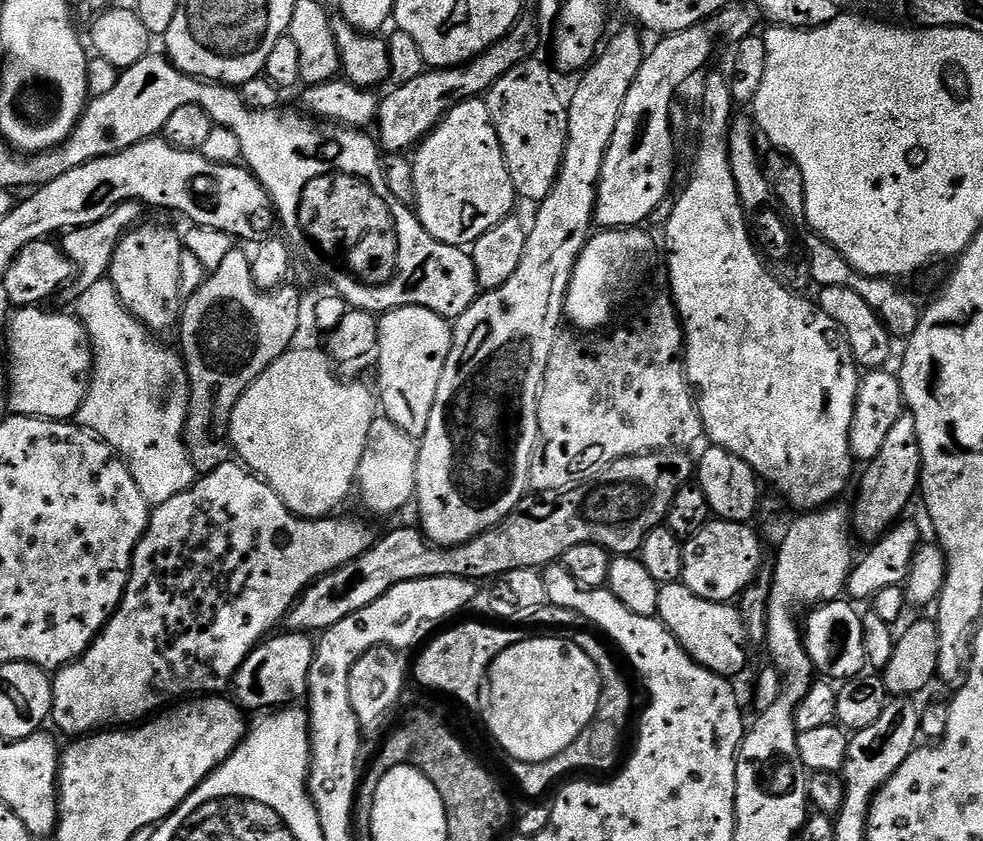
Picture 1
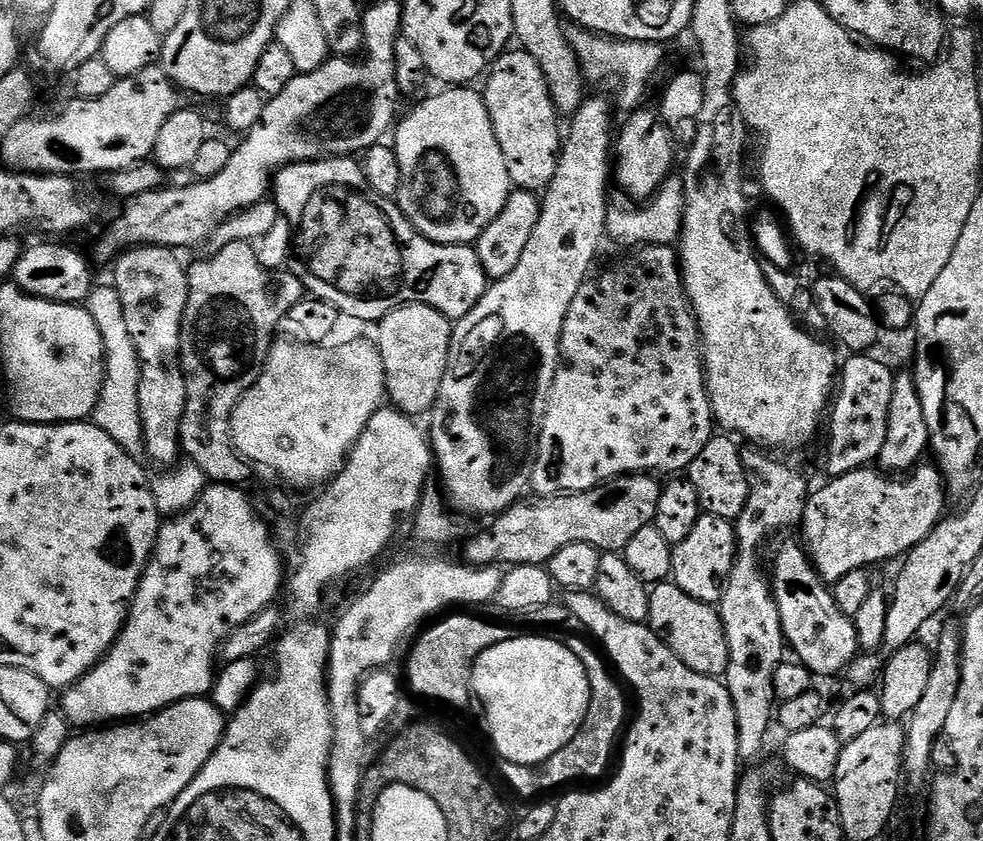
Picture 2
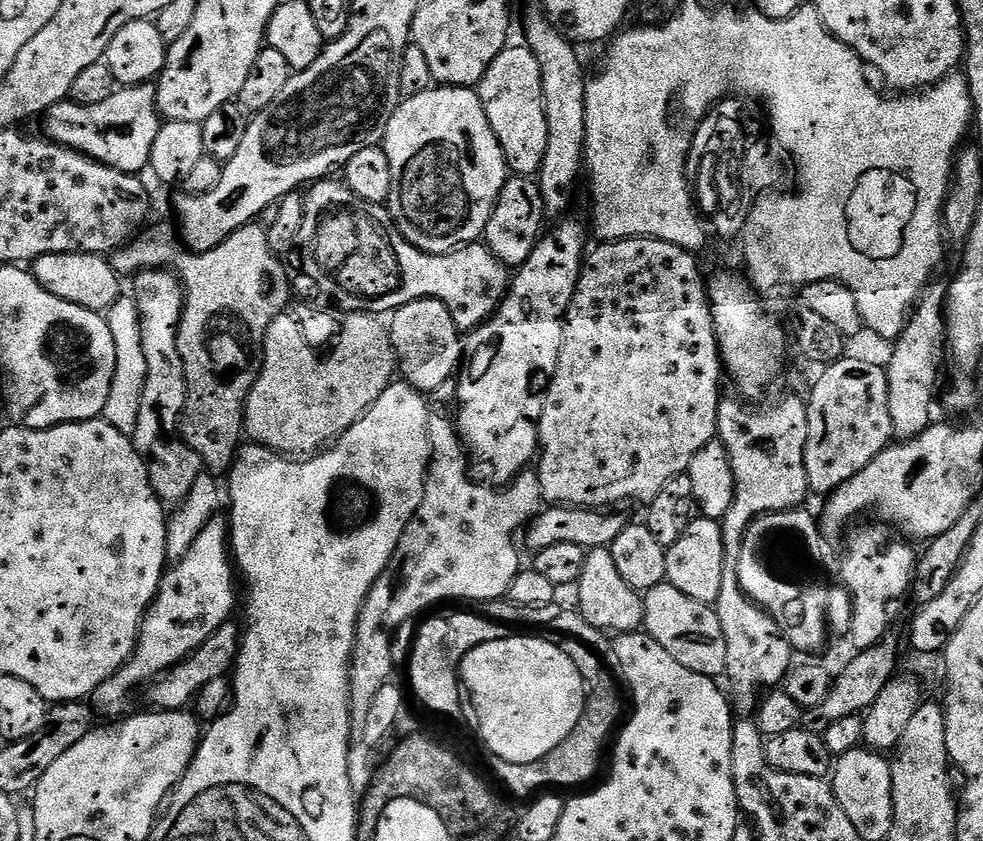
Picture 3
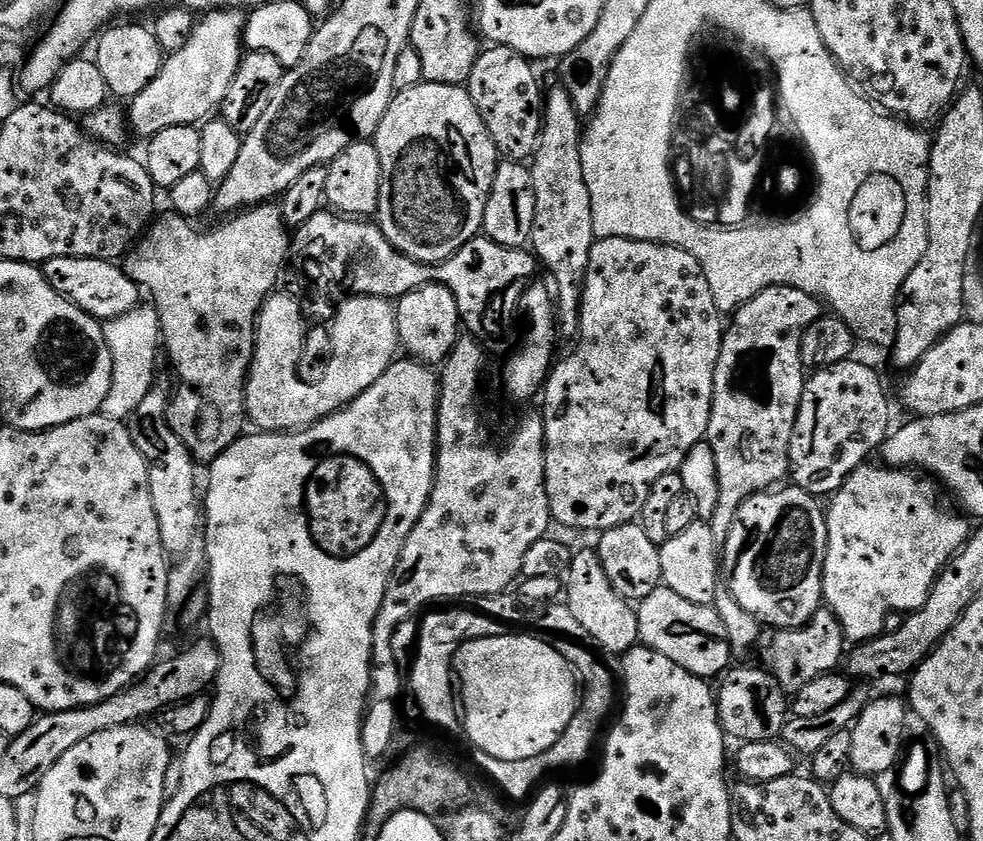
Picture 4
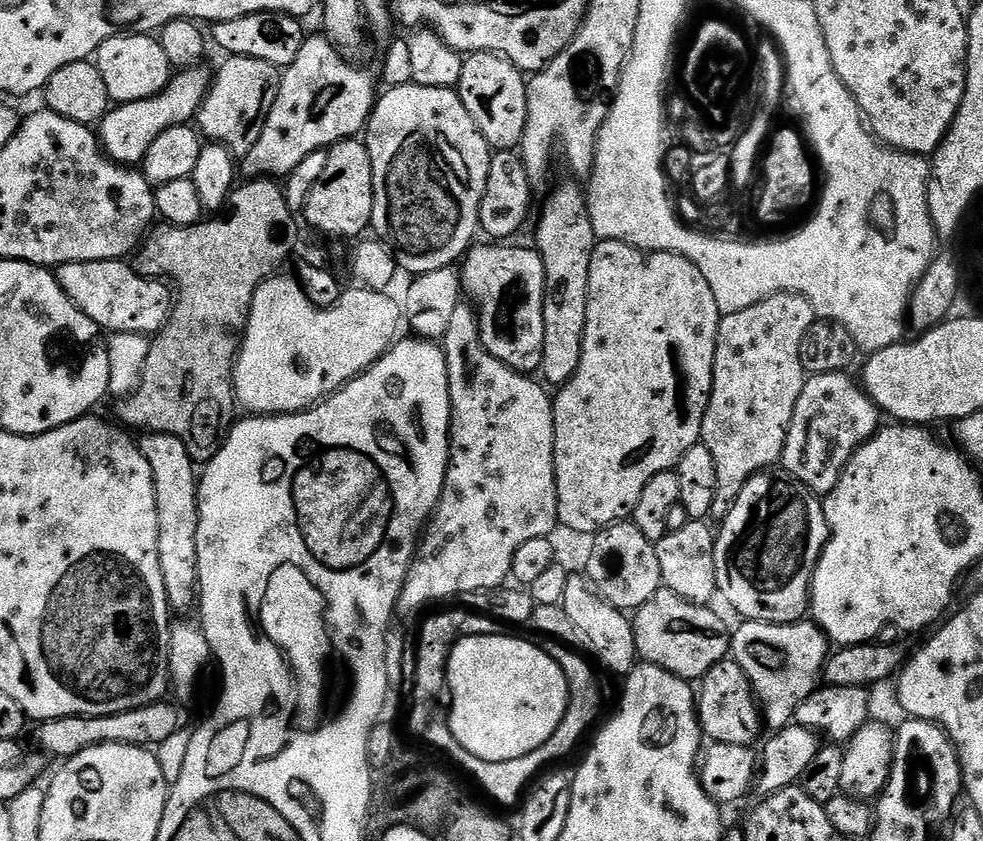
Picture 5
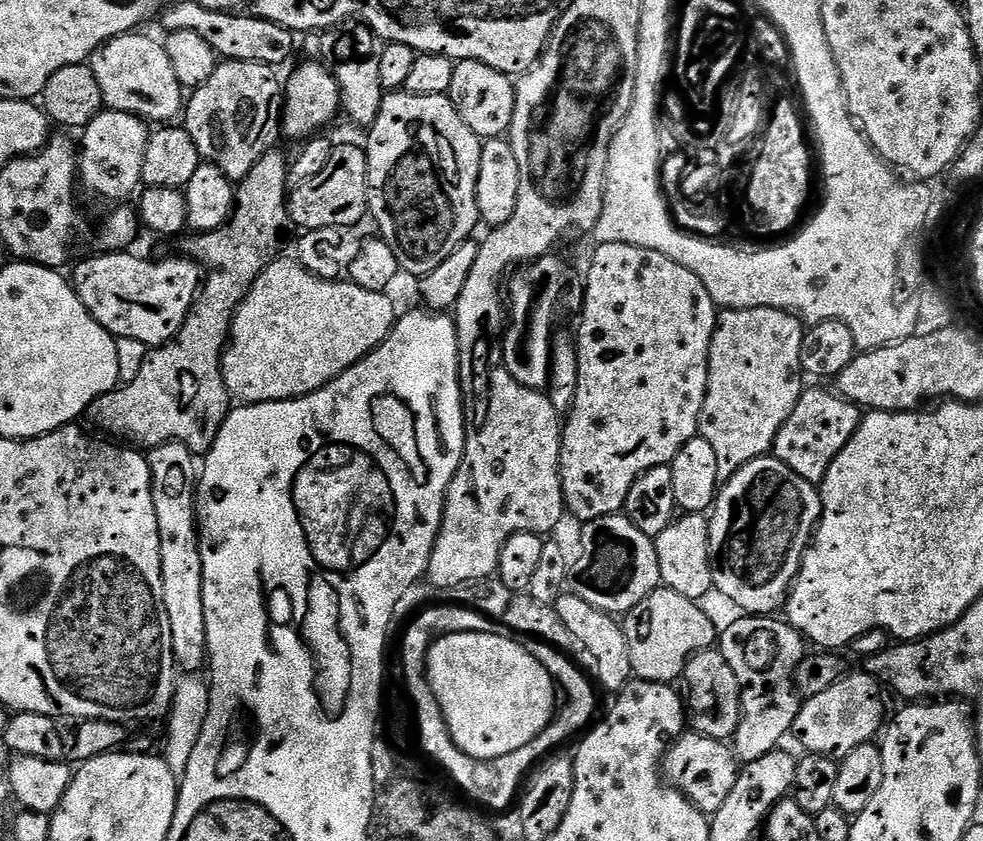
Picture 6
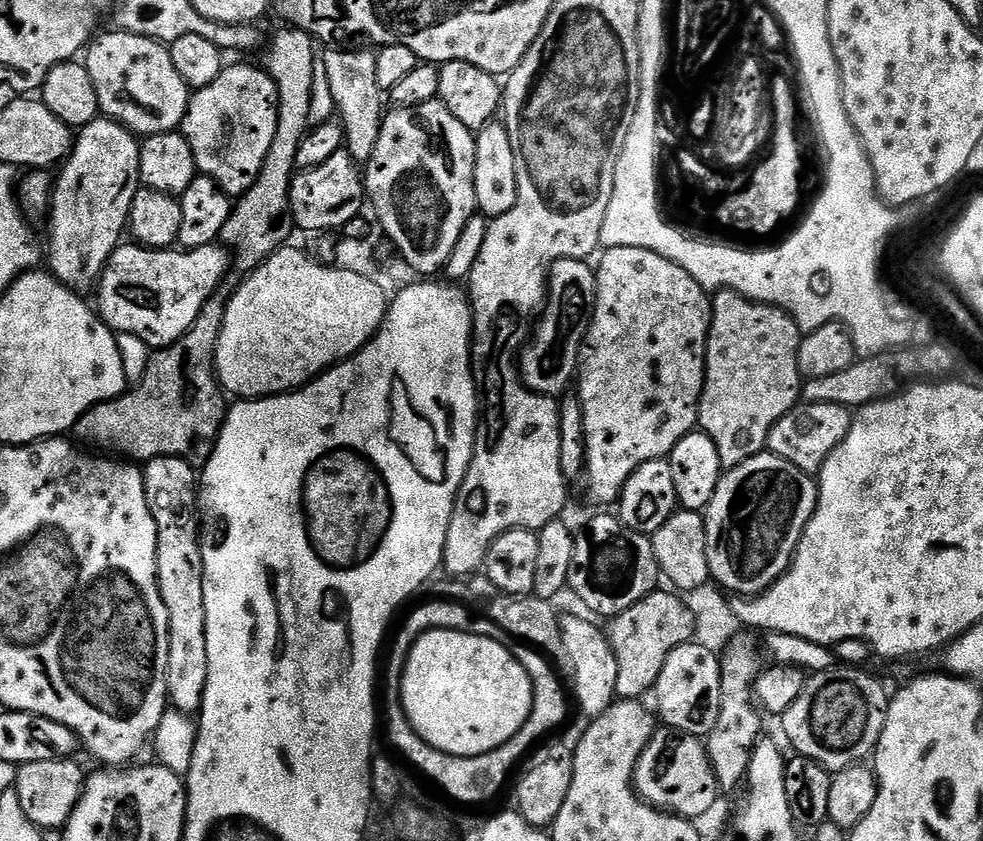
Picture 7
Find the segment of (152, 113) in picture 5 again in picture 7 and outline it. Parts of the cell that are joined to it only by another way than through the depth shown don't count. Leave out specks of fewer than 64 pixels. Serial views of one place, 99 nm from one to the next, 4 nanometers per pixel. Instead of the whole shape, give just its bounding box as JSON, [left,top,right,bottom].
[47,118,141,294]

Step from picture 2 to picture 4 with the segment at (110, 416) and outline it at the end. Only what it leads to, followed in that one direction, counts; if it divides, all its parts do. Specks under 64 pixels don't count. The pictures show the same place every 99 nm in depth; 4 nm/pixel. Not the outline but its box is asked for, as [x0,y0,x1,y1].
[102,306,162,418]

